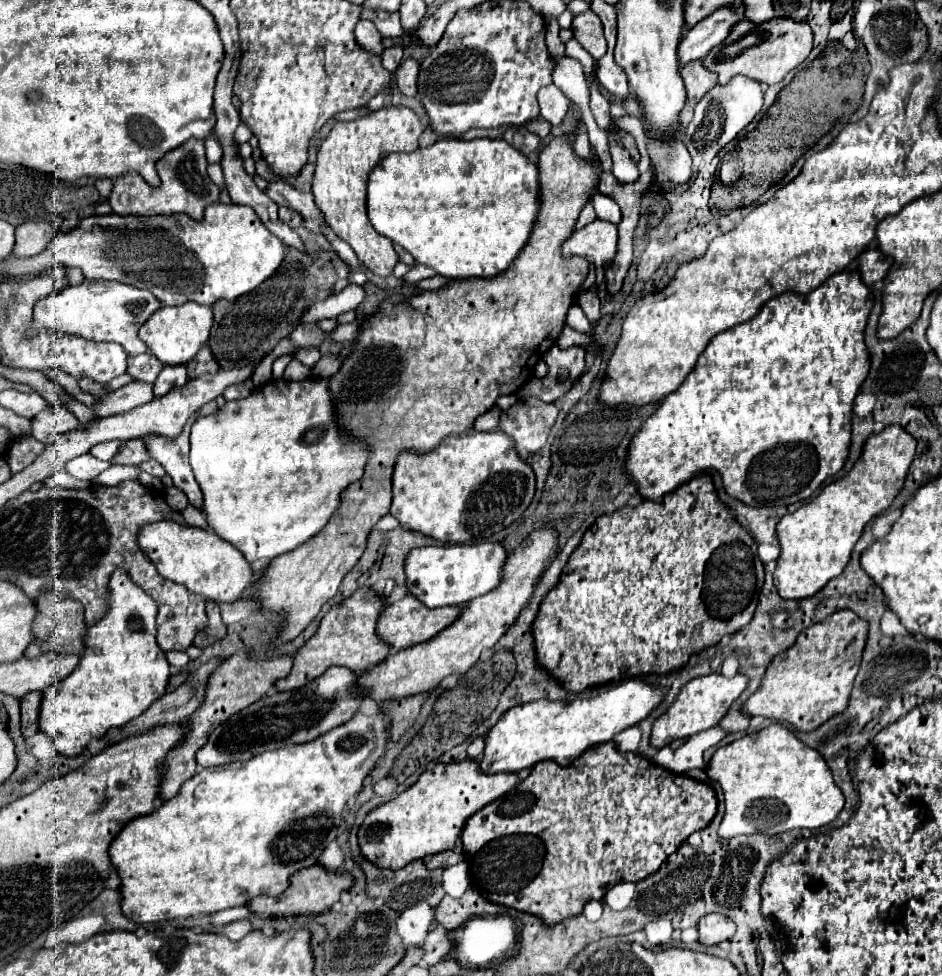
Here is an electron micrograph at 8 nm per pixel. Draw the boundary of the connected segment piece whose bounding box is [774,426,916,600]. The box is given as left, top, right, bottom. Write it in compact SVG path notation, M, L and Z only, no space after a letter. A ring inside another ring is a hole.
M886 426L882 432L870 434L864 442L862 456L846 476L824 486L812 502L778 522L780 556L774 570L774 586L784 600L814 596L832 578L842 574L864 526L880 516L902 488L914 452L916 440L900 426Z

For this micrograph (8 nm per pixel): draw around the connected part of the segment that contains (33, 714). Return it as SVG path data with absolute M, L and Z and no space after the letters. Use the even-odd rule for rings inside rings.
M30 692L20 700L20 710L22 710L22 736L34 736L38 732L38 712L40 712L40 692Z

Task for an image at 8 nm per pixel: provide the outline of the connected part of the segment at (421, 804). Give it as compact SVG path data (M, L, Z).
M462 760L454 764L438 764L434 770L424 772L416 784L412 784L408 790L404 790L394 800L374 808L358 828L358 846L364 860L372 862L378 868L388 870L400 870L412 860L422 860L426 856L434 856L438 852L444 852L448 848L454 848L454 844L460 840L460 832L464 826L464 820L472 816L472 812L478 812L486 804L494 802L502 794L510 792L518 784L516 774L482 774L478 768L478 762Z

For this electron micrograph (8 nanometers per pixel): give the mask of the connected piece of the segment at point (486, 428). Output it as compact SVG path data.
M494 406L488 412L484 412L484 416L476 418L474 430L478 430L478 432L494 432L498 428L498 420L500 420L500 408Z

